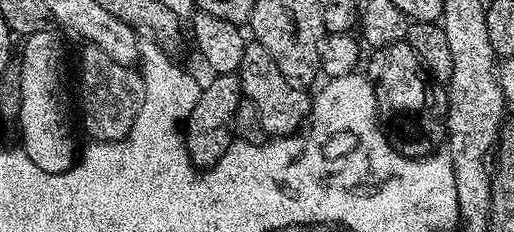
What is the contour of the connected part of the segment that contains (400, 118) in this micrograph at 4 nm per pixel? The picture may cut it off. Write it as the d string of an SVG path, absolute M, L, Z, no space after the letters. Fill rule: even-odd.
M399 41L381 49L372 49L366 76L376 86L376 108L383 124L393 134L404 137L395 142L396 150L407 157L427 157L439 150L446 141L445 118L442 109L424 94L426 70L418 55L407 43ZM389 125L389 126L388 126ZM392 129L393 130L392 130Z

